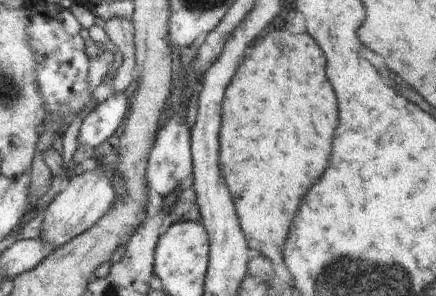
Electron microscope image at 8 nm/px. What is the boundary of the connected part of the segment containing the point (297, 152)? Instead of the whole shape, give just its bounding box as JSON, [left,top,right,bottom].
[220,29,338,265]

